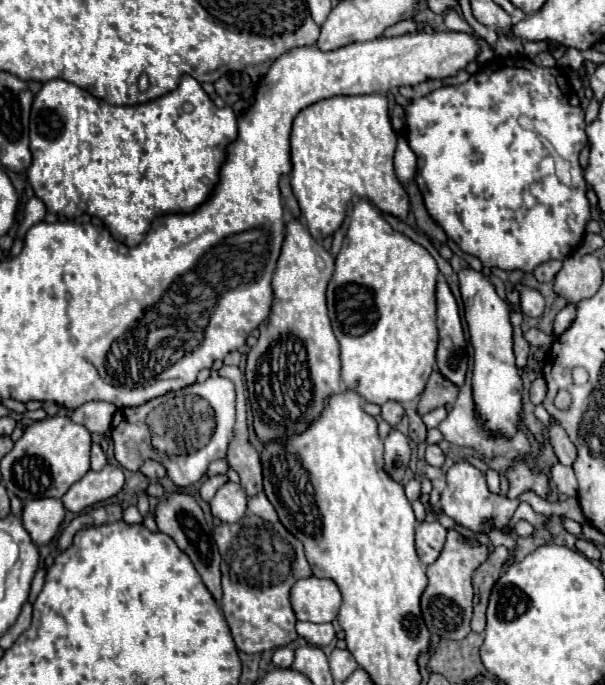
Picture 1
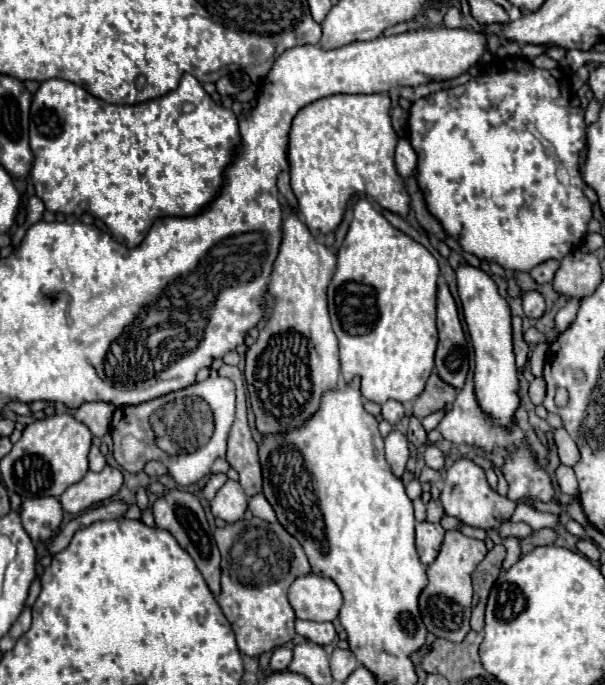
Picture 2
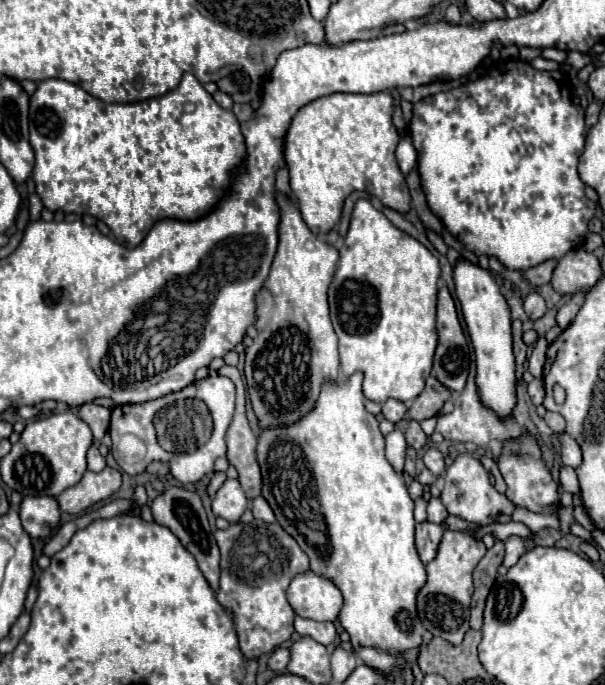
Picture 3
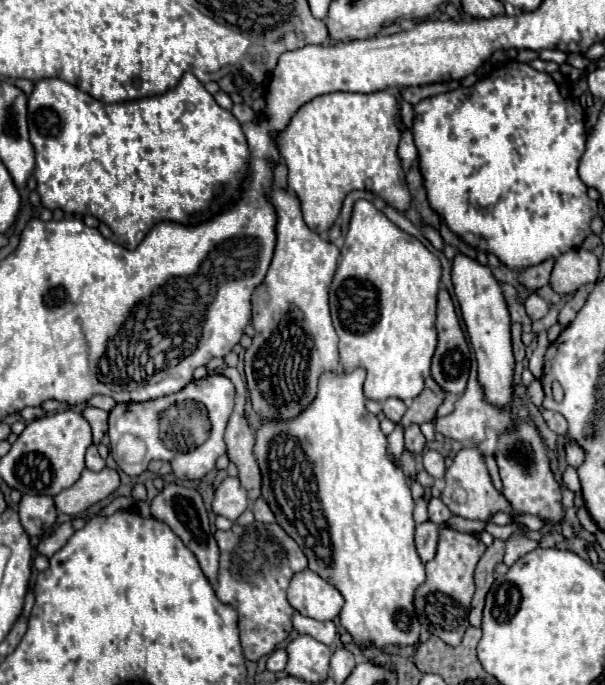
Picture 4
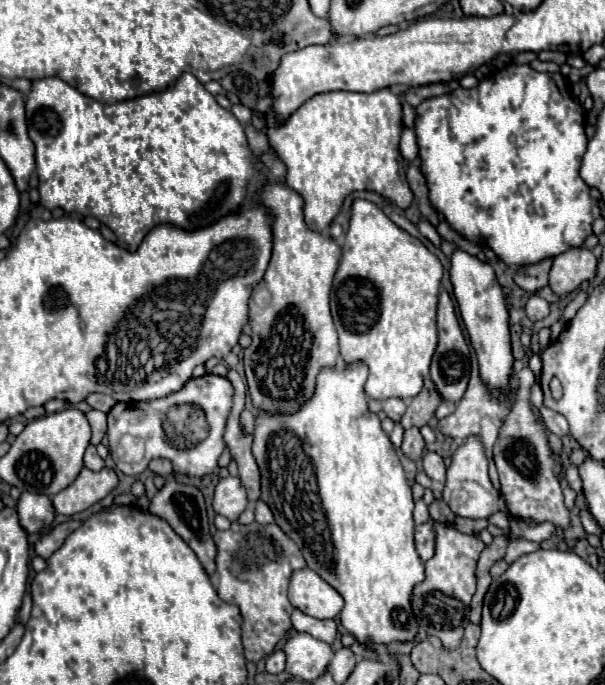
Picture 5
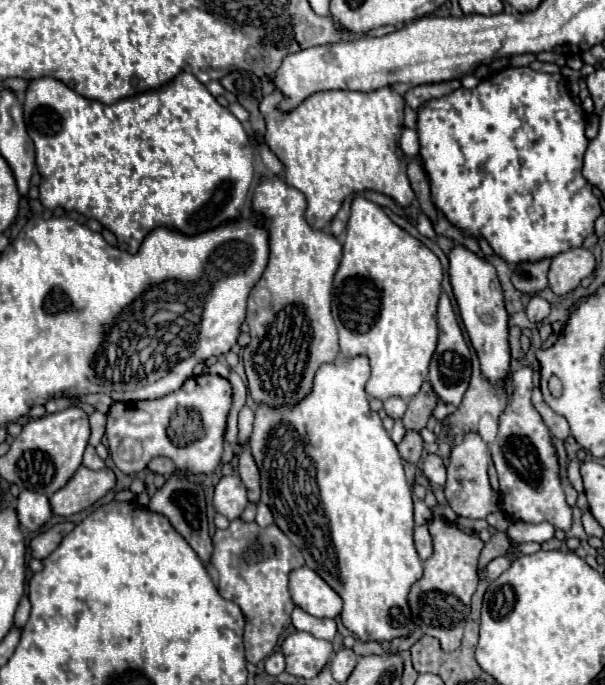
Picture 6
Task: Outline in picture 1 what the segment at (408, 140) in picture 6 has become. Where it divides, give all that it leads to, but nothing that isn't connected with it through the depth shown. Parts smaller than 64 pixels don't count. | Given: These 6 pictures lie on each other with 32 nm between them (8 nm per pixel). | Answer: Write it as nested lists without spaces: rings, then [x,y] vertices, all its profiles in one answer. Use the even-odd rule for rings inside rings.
[[[406,138],[398,140],[398,148],[396,148],[396,156],[394,156],[394,168],[396,168],[396,176],[400,178],[402,184],[410,182],[416,174],[416,154],[408,146]]]

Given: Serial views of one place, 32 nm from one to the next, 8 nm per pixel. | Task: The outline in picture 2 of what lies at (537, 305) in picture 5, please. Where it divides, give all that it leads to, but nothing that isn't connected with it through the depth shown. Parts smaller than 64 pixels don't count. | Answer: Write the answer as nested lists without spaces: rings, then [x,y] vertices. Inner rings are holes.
[[[528,292],[528,294],[524,294],[522,302],[524,302],[524,312],[526,312],[528,318],[540,318],[540,316],[544,314],[544,310],[546,310],[544,298],[542,298],[538,292]]]

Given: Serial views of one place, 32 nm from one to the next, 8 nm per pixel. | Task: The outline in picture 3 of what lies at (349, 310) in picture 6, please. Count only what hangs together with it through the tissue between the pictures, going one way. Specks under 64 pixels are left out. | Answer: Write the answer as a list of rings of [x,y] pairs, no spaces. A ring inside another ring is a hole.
[[[370,200],[354,204],[352,220],[344,246],[340,250],[338,270],[328,290],[330,316],[334,332],[340,340],[340,366],[344,376],[356,370],[364,372],[364,396],[374,402],[388,398],[414,400],[424,390],[424,380],[432,370],[436,350],[436,294],[438,294],[440,264],[438,258],[416,238],[398,230]]]

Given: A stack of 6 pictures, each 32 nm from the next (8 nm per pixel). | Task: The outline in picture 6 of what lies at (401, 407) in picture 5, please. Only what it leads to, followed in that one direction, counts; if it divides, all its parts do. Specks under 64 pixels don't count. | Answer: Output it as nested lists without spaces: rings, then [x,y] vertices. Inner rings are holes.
[[[398,396],[388,398],[388,400],[384,402],[384,410],[386,410],[386,414],[388,414],[390,418],[398,420],[398,418],[402,418],[404,412],[406,412],[406,402],[404,402],[402,398],[398,398]]]

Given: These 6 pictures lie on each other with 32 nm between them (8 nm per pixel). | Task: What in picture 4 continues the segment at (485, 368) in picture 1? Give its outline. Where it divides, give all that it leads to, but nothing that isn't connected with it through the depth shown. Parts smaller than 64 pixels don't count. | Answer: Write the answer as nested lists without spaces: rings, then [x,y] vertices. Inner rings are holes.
[[[456,254],[452,260],[452,282],[454,282],[454,294],[460,304],[462,320],[466,324],[472,348],[476,352],[478,380],[484,388],[486,400],[496,404],[498,408],[506,408],[510,406],[512,400],[514,356],[510,342],[510,314],[506,300],[502,296],[502,288],[496,282],[490,266],[484,266],[466,254]]]

